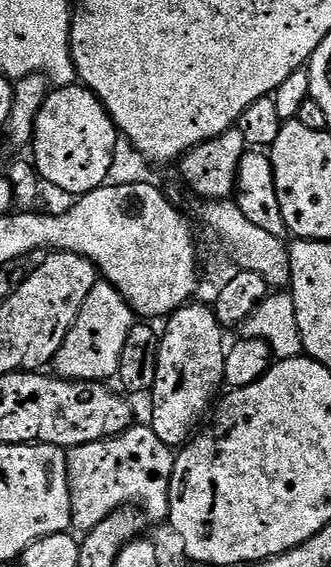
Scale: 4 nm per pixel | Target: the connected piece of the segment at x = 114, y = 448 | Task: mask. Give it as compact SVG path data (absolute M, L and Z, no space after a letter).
M150 426L133 427L130 431L109 440L97 440L66 453L66 476L69 478L71 527L88 534L101 524L113 511L129 502L142 500L145 517L165 523L170 515L170 481L174 477L175 453L157 437Z

